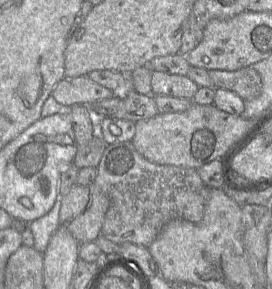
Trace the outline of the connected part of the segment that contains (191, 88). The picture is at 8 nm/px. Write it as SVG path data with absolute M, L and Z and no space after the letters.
M152 71L151 89L154 96L164 95L192 100L199 87L186 75Z

